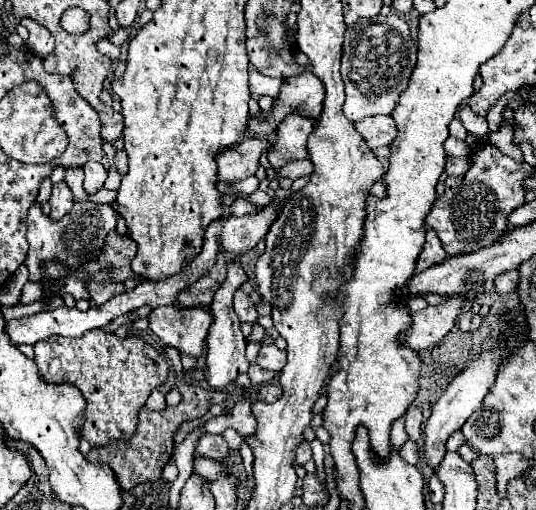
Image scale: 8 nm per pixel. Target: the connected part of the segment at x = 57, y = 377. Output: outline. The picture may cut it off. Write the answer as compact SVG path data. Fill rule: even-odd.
M93 330L85 332L85 336L77 340L65 340L61 336L53 336L45 342L39 342L35 346L35 364L39 368L39 376L47 384L73 384L81 390L87 406L85 406L85 422L81 424L79 438L85 438L91 446L109 446L117 442L129 442L135 428L137 428L137 414L141 406L145 406L149 394L157 390L169 374L169 364L167 360L149 344L145 344L137 336L129 336L125 340L119 340L115 334L103 332L103 330Z

